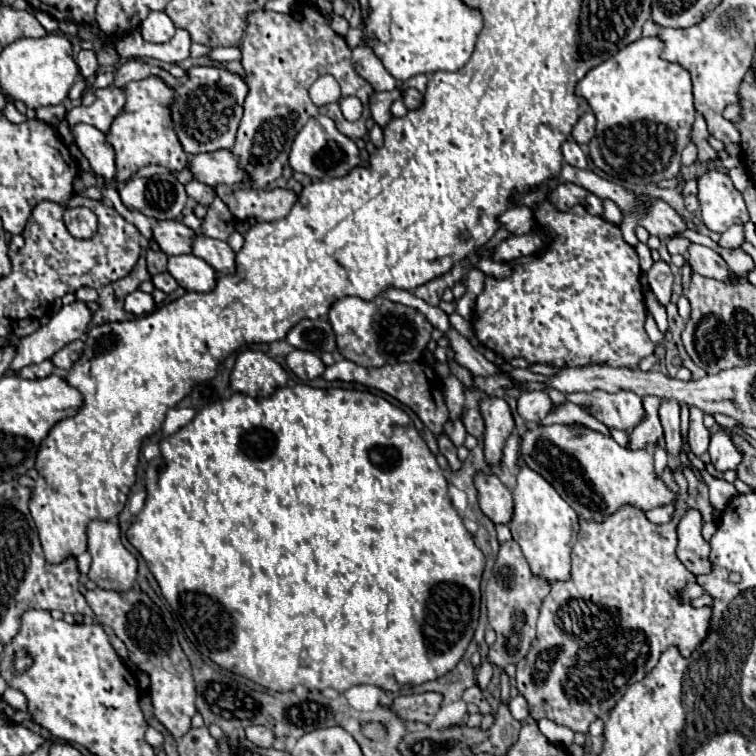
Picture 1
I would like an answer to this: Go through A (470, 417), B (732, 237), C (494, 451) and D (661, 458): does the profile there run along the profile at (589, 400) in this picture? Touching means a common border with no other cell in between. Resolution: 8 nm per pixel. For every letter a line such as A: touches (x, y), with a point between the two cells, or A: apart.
A: apart
B: apart
C: apart
D: apart

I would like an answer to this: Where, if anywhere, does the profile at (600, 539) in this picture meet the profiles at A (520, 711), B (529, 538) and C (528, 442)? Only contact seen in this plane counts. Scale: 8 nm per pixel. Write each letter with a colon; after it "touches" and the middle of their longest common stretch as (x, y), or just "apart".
A: touches (526, 701)
B: touches (570, 556)
C: touches (613, 512)

